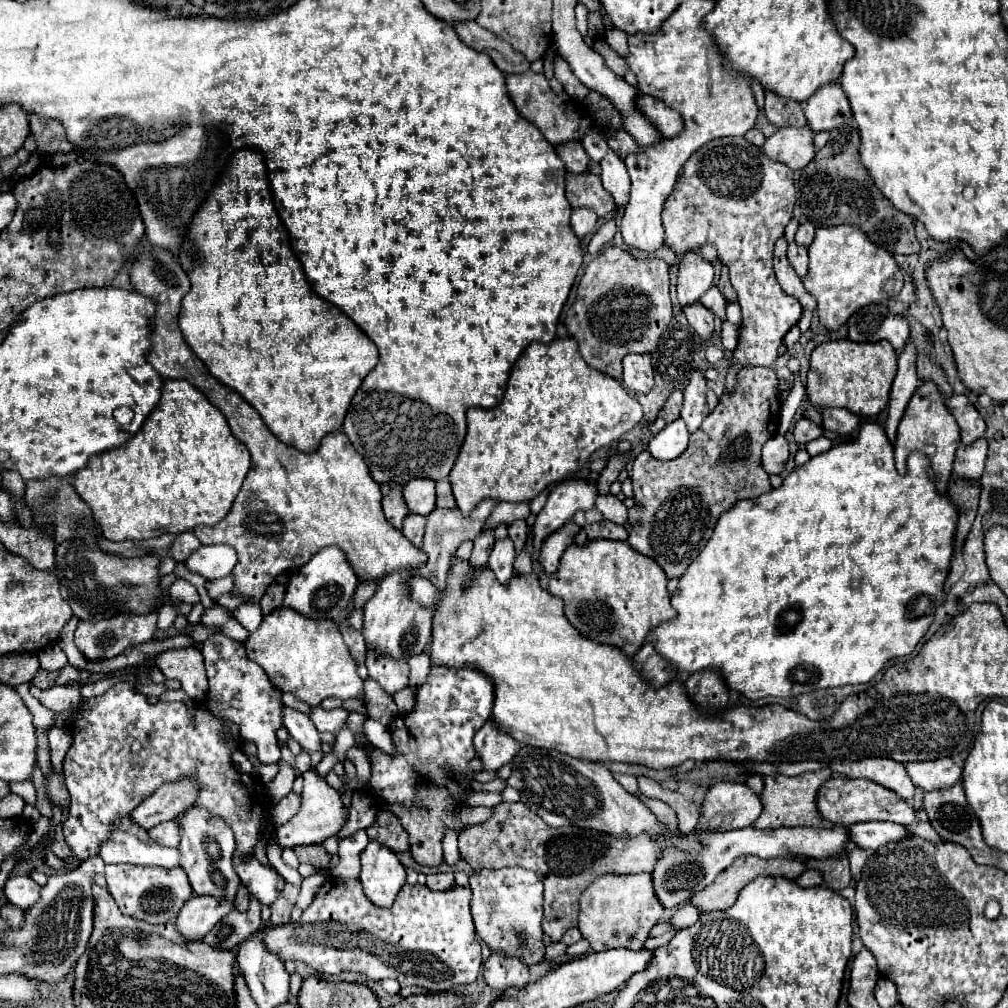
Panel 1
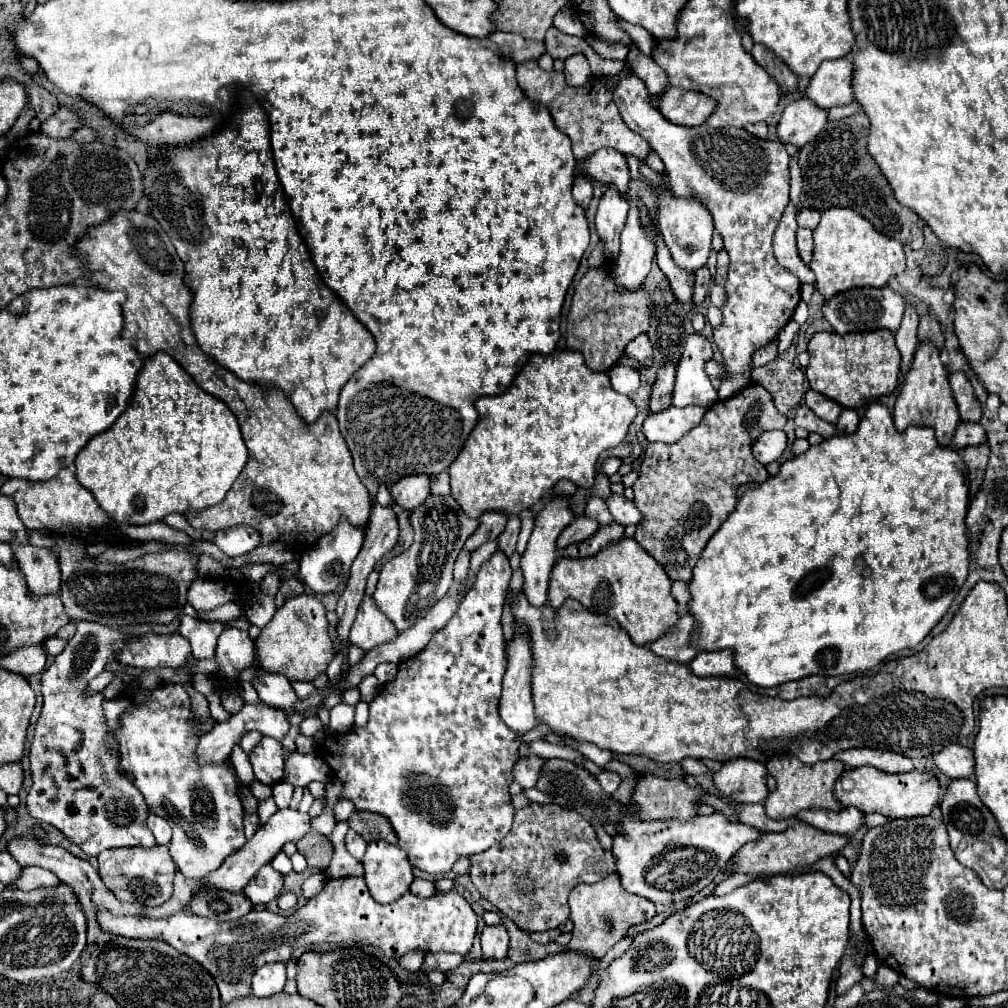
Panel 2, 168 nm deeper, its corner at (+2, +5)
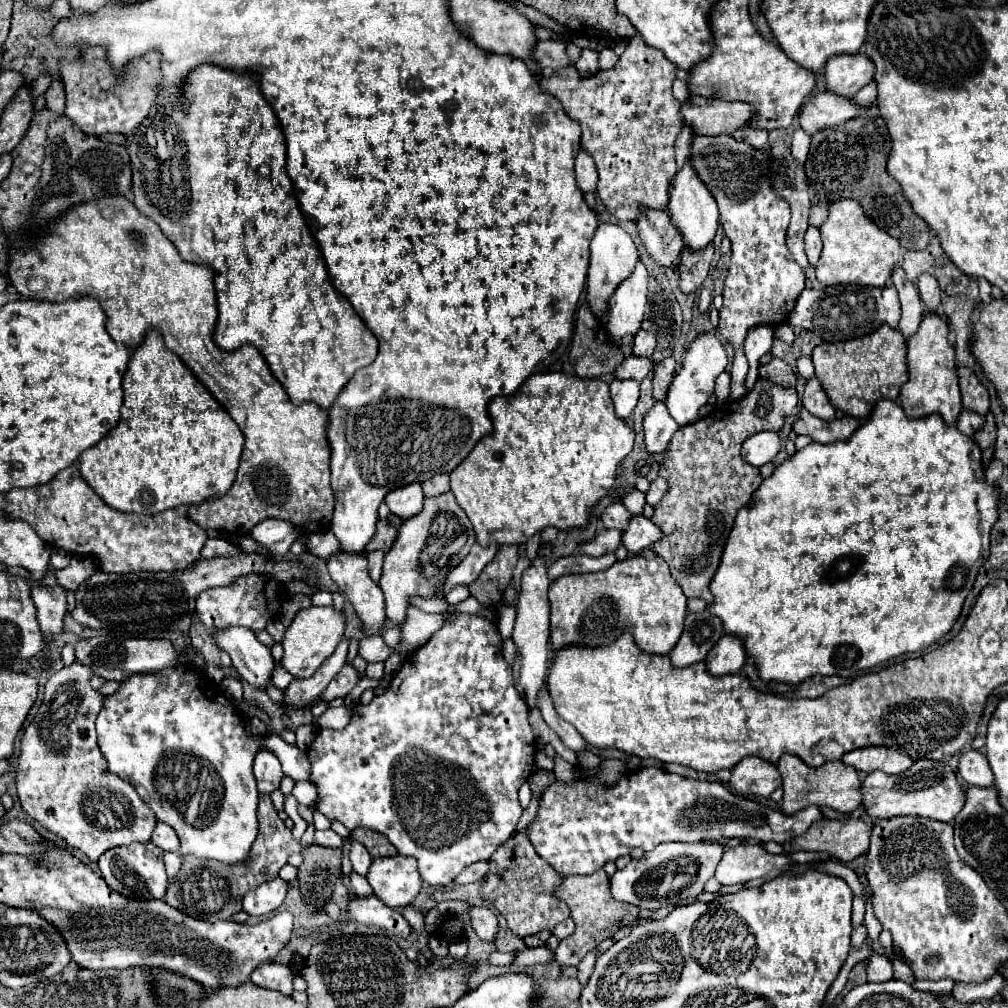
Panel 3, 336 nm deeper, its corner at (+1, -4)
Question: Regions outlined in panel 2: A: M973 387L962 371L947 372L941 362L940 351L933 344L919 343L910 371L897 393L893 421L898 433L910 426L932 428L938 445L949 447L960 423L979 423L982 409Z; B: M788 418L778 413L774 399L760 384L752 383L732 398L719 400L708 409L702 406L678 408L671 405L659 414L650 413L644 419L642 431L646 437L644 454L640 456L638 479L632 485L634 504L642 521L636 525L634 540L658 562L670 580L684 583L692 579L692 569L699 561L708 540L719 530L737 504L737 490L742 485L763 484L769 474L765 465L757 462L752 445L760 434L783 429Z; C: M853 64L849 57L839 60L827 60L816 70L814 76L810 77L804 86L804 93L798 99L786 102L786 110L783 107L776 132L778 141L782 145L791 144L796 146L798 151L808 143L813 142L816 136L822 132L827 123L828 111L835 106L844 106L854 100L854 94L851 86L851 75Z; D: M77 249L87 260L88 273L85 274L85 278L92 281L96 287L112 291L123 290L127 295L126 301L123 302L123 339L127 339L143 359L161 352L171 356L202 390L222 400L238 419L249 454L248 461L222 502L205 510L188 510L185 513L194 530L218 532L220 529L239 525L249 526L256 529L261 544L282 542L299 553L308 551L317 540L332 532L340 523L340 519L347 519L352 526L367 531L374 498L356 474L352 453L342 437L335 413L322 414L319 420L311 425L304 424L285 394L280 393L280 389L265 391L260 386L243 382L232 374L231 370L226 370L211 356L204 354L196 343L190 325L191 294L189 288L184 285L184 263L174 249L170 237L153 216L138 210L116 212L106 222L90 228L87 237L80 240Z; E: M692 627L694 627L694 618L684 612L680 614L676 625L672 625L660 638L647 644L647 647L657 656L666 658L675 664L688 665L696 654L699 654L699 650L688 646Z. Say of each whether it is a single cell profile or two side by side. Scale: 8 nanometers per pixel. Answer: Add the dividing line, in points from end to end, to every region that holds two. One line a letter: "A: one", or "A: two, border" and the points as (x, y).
A: two, border (949, 373), (948, 383), (961, 422)
B: two, border (707, 409), (699, 421), (674, 443), (666, 444), (659, 441), (647, 443)
C: two, border (802, 95), (815, 103), (827, 111)
D: one
E: one

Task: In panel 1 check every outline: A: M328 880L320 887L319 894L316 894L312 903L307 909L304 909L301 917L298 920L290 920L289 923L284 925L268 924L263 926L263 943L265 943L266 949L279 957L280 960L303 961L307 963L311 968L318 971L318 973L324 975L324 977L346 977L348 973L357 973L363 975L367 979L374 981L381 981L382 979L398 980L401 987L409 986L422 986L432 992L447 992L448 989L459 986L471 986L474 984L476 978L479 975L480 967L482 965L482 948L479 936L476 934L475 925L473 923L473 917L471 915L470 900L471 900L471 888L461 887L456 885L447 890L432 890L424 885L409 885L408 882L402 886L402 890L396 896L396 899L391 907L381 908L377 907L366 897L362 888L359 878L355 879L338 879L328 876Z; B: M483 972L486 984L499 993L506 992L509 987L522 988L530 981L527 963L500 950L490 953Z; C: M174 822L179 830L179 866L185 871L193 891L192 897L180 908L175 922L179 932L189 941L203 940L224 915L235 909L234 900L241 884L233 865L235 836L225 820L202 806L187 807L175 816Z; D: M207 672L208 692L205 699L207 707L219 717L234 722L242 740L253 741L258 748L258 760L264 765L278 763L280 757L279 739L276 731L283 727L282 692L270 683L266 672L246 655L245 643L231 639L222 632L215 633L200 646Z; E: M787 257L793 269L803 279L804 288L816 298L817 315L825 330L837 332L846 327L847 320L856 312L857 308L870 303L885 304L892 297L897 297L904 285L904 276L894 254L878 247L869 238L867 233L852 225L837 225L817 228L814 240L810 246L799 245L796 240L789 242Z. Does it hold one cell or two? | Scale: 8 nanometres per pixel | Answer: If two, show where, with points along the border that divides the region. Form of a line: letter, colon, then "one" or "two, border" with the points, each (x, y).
A: one
B: one
C: two, border (193, 894), (213, 894), (219, 897), (228, 897), (233, 901)
D: one
E: two, border (808, 246), (808, 265), (803, 280)

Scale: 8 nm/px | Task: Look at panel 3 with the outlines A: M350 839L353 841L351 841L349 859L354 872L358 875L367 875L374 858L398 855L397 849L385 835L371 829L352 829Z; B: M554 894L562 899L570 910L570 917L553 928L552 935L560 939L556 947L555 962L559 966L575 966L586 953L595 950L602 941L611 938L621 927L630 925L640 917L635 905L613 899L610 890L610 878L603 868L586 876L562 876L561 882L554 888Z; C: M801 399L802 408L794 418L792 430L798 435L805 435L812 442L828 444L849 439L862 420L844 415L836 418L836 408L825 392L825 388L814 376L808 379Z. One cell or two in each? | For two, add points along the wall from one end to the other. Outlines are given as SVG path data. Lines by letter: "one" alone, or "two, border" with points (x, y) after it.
A: two, border (353, 841), (357, 840), (373, 858)
B: two, border (570, 916), (573, 922), (573, 931), (560, 940)
C: two, border (802, 408), (820, 418), (828, 420), (836, 418)

